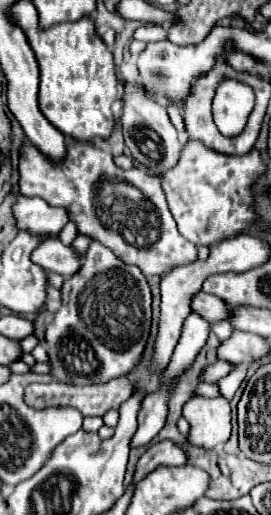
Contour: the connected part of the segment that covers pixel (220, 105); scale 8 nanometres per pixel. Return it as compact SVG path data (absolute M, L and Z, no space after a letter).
M223 79L217 87L213 119L219 131L227 137L239 135L247 125L247 117L255 105L255 93L241 81Z

